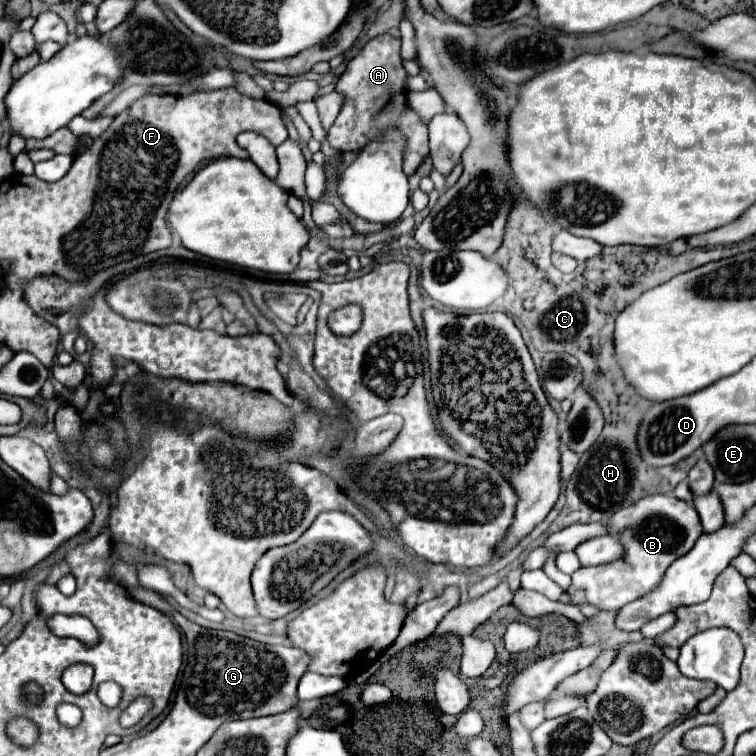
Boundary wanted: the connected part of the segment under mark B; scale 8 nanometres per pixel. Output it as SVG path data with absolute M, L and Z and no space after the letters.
M648 495L634 505L616 511L606 521L606 525L608 535L618 535L618 539L626 547L624 557L598 567L580 567L572 575L570 589L562 589L558 583L546 577L542 569L524 571L522 587L534 589L550 599L560 599L562 595L568 595L572 605L576 607L594 605L600 611L616 611L620 607L620 599L638 599L650 589L654 589L670 563L686 555L686 551L692 549L694 539L702 535L700 519L694 505L672 495Z

